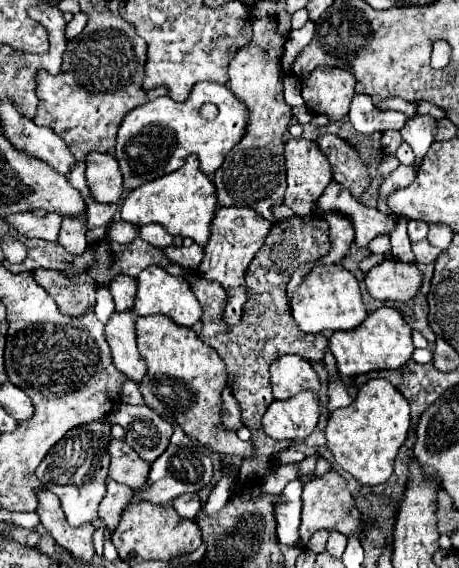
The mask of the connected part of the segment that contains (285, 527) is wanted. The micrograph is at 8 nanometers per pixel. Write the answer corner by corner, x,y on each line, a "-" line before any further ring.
293,480
281,492
281,502
275,508
277,536
283,546
299,548
299,524
301,524
301,482

